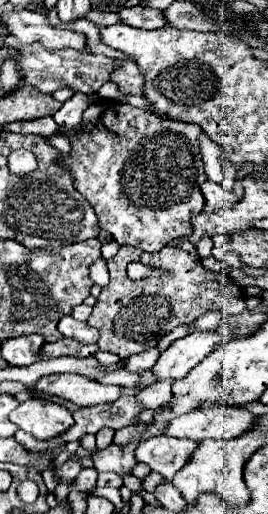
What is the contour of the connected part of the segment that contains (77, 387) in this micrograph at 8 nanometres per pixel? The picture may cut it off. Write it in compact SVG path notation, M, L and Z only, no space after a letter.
M51 374L51 376L43 376L35 386L29 386L29 390L61 396L79 406L95 406L121 398L123 388L113 384L103 384L79 374Z

